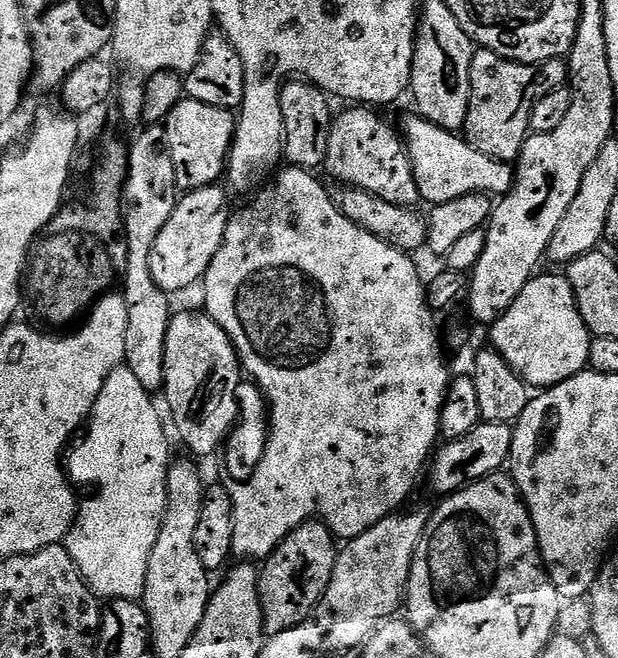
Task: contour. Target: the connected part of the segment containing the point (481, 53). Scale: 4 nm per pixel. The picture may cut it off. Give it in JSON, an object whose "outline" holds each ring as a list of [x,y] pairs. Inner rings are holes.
{"outline":[[[477,47],[470,66],[468,113],[462,135],[474,150],[495,160],[512,162],[519,157],[530,135],[532,105],[541,91],[544,76],[535,64],[519,64],[494,54],[489,48]]]}

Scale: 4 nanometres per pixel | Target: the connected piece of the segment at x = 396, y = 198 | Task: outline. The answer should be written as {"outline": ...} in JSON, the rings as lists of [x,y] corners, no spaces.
{"outline":[[[348,106],[340,117],[331,121],[326,132],[326,168],[333,177],[333,181],[339,182],[350,188],[361,188],[370,194],[382,198],[386,202],[416,206],[421,203],[420,191],[414,182],[412,163],[408,157],[408,149],[401,133],[396,132],[379,116],[379,111],[368,106]]]}

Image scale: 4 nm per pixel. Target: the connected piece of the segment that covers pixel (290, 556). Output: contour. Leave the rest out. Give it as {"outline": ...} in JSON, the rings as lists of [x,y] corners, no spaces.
{"outline":[[[313,518],[289,532],[263,561],[258,572],[258,587],[264,631],[268,636],[276,636],[282,630],[294,628],[308,619],[338,563],[338,544],[336,548],[335,543],[331,528],[323,520]]]}

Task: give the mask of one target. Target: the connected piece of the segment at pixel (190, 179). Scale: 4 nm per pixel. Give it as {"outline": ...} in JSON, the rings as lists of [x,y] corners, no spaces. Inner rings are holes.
{"outline":[[[183,98],[167,109],[168,121],[164,132],[168,135],[166,152],[172,155],[176,180],[184,190],[208,188],[226,172],[226,161],[236,131],[237,117],[229,109],[206,106],[197,100]]]}

